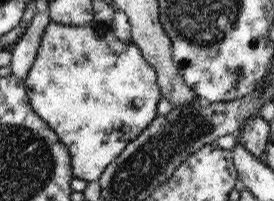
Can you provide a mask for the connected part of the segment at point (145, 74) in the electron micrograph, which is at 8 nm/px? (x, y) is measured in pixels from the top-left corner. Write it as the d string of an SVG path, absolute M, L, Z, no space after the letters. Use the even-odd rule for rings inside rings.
M49 21L44 27L42 35L40 35L38 48L34 57L34 62L28 74L22 80L25 83L25 90L28 98L28 104L31 109L43 120L54 133L58 140L68 149L68 155L70 155L70 172L73 174L73 178L79 178L86 181L86 183L96 181L100 174L104 171L104 168L114 162L114 158L124 150L124 146L130 140L134 140L140 132L143 132L144 128L154 120L156 116L156 104L160 100L160 93L158 85L156 84L156 75L154 69L144 61L138 47L132 43L132 41L120 41L108 25L98 23L97 21L88 21L86 25L63 25Z

